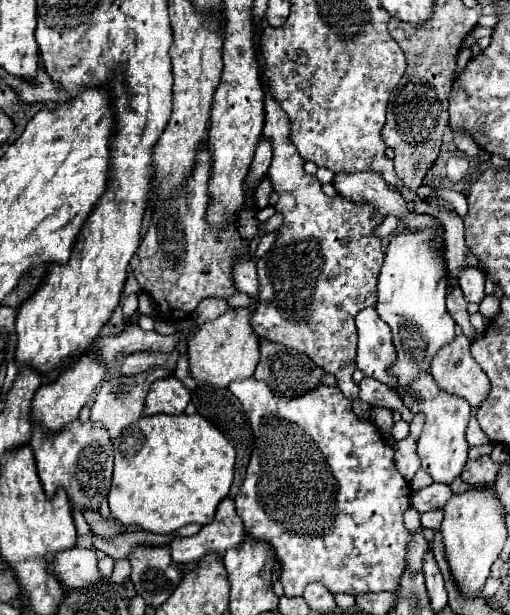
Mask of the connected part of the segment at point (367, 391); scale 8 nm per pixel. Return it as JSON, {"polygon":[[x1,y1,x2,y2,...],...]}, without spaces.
{"polygon":[[365,377,359,383,359,399,369,403,371,407,387,407,387,409,395,409,402,415,402,419,410,423,413,420,413,414,407,407,403,405,403,401,381,381]]}

